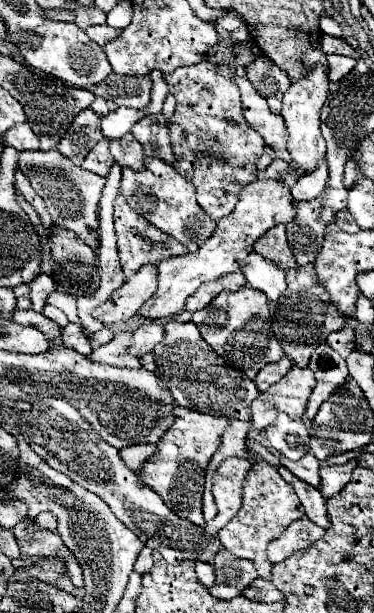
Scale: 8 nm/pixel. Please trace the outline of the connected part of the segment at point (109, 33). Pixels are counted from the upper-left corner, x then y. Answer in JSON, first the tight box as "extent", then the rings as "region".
{"extent":[85,24,121,48],"region":[[[103,24],[103,26],[91,26],[91,28],[87,28],[85,32],[87,32],[87,36],[89,36],[93,42],[97,42],[101,48],[105,48],[107,42],[115,40],[115,38],[121,34],[121,30],[111,28],[111,26],[107,26],[107,24]]]}

